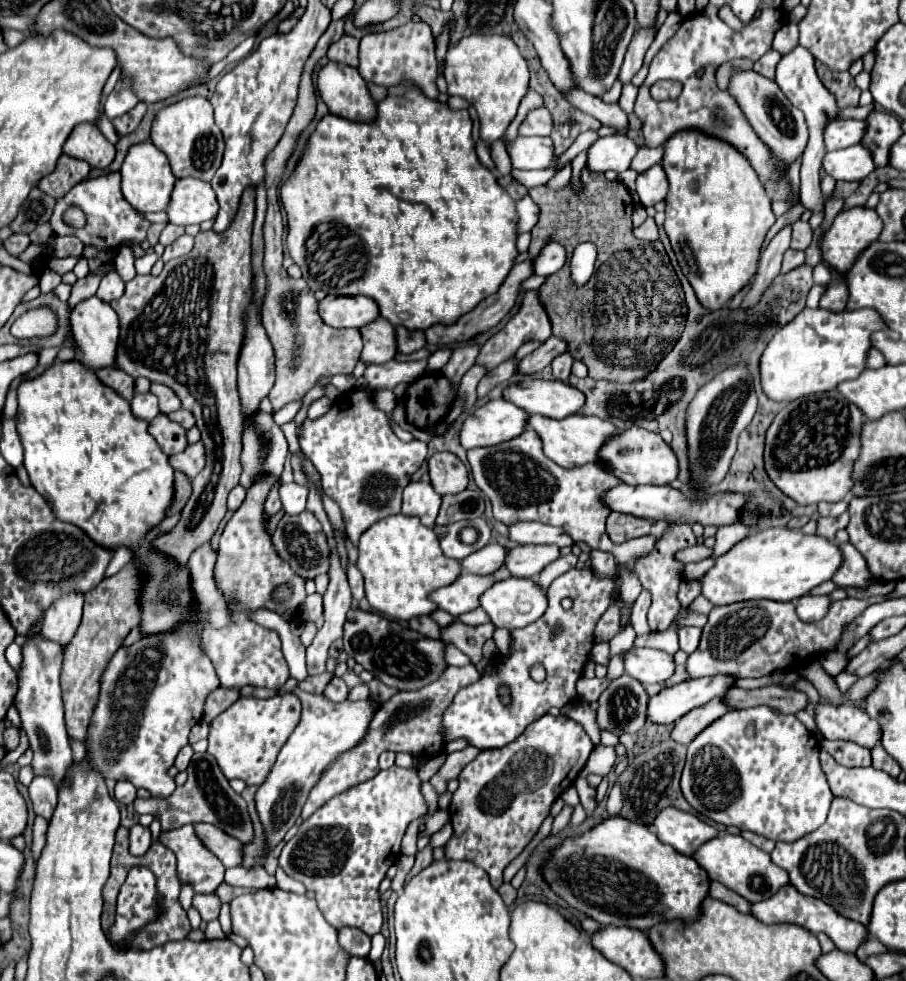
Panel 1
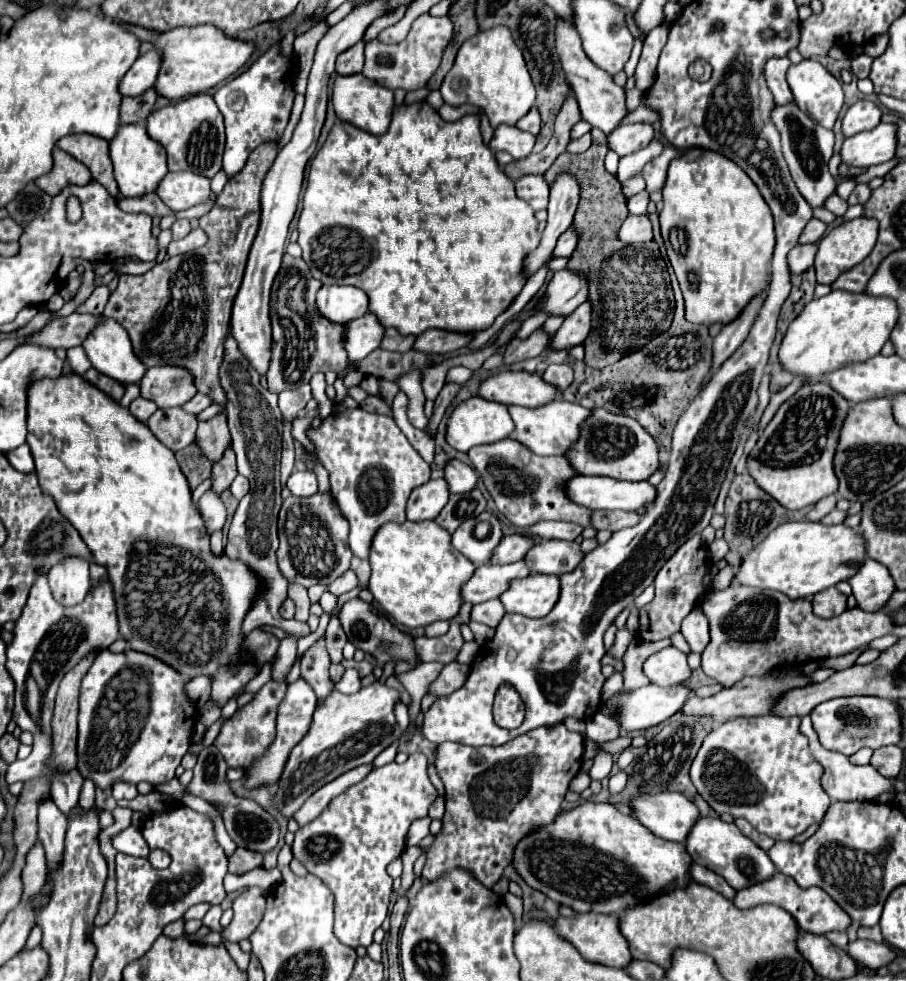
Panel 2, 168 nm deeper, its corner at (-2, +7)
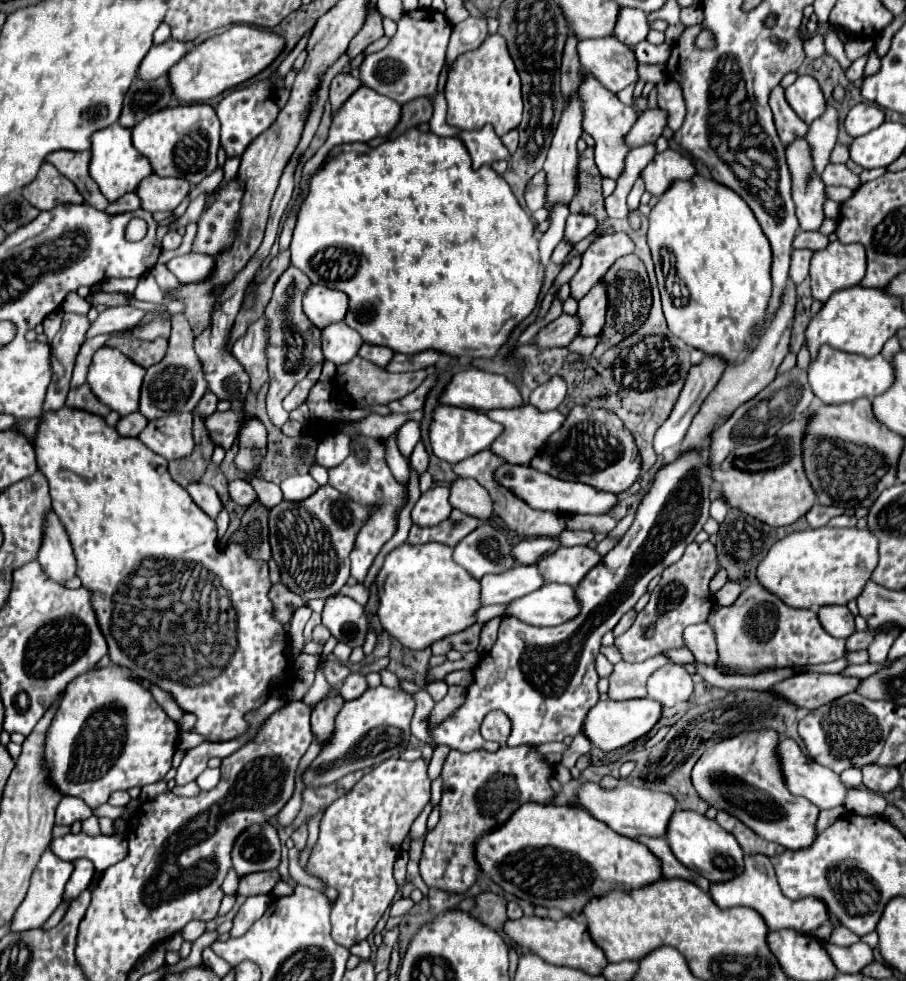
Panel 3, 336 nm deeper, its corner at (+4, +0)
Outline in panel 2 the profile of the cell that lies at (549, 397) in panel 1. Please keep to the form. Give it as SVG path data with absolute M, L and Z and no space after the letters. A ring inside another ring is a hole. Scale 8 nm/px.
M497 371L479 385L479 397L503 405L539 407L553 401L555 395L557 391L545 385L539 375L525 371Z

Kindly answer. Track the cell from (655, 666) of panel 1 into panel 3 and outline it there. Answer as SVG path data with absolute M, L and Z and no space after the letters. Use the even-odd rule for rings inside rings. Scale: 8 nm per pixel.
M665 664L659 672L653 672L647 680L647 696L665 704L675 706L689 700L693 694L693 680L689 672L679 664Z

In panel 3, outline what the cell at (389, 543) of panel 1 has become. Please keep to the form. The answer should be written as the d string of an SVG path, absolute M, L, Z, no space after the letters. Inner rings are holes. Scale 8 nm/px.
M403 542L385 556L383 568L377 574L377 616L383 628L397 638L405 648L423 650L435 640L461 632L471 626L479 604L479 580L473 580L465 568L453 558L453 548L437 542L409 544Z

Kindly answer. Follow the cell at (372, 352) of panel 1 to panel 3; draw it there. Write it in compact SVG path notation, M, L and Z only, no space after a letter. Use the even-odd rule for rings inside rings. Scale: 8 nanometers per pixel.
M345 322L329 324L327 328L323 328L321 340L323 340L325 360L331 360L335 366L353 360L353 356L357 356L363 344L361 336L357 336L357 332L353 332L353 328L349 328Z

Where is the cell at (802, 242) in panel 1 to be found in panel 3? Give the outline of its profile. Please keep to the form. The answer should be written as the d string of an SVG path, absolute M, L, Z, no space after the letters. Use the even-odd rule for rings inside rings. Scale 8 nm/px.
M799 232L793 240L793 248L809 248L809 250L819 250L829 244L829 238L821 232Z

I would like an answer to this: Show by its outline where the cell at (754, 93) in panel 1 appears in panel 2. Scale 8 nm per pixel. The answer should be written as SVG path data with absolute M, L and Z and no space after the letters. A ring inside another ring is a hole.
M787 105L787 107L775 107L775 113L771 115L775 121L775 127L781 133L781 147L783 147L783 157L789 165L789 171L793 175L793 181L799 189L799 193L805 197L805 201L811 205L811 209L823 207L825 199L835 193L837 181L827 169L827 161L833 155L833 131L823 129L807 117L797 105Z

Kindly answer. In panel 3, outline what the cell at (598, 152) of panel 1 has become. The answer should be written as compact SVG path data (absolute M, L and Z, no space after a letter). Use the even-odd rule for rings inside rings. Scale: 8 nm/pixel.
M661 108L645 110L639 114L635 126L625 136L625 144L629 144L631 150L645 144L653 144L661 136L665 124L667 124L667 114Z

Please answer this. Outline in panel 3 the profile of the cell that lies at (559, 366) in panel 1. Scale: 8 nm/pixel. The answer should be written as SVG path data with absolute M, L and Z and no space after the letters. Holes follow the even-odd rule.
M551 376L549 382L537 386L531 396L529 396L529 402L547 412L547 410L555 410L567 396L567 382L563 380L563 376Z

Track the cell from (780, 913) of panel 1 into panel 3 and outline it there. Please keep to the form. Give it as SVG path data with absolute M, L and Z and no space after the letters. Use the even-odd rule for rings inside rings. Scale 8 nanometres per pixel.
M745 856L745 872L729 882L711 884L711 898L719 908L733 908L733 906L747 906L757 910L763 920L767 922L769 930L797 930L805 934L815 934L819 926L829 922L829 910L817 898L805 900L789 900L783 896L775 870L767 856Z

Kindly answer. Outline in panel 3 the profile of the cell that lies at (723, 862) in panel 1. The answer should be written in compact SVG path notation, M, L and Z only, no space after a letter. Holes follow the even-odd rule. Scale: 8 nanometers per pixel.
M677 810L669 822L667 842L681 864L701 874L709 882L733 880L733 876L739 876L745 870L745 854L737 844L735 836L725 832L715 820L709 820L707 816L701 816L697 812Z

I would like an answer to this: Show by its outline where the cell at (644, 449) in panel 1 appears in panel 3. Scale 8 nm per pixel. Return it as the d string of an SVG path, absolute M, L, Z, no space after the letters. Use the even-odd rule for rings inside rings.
M573 406L565 424L547 440L529 466L561 480L583 482L599 490L621 494L637 482L641 474L641 454L637 452L633 434L621 424L615 412Z

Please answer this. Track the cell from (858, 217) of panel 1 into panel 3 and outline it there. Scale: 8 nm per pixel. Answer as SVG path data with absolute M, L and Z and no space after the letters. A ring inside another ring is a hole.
M831 242L811 258L813 298L825 302L833 292L857 286L865 276L865 248L861 244Z

